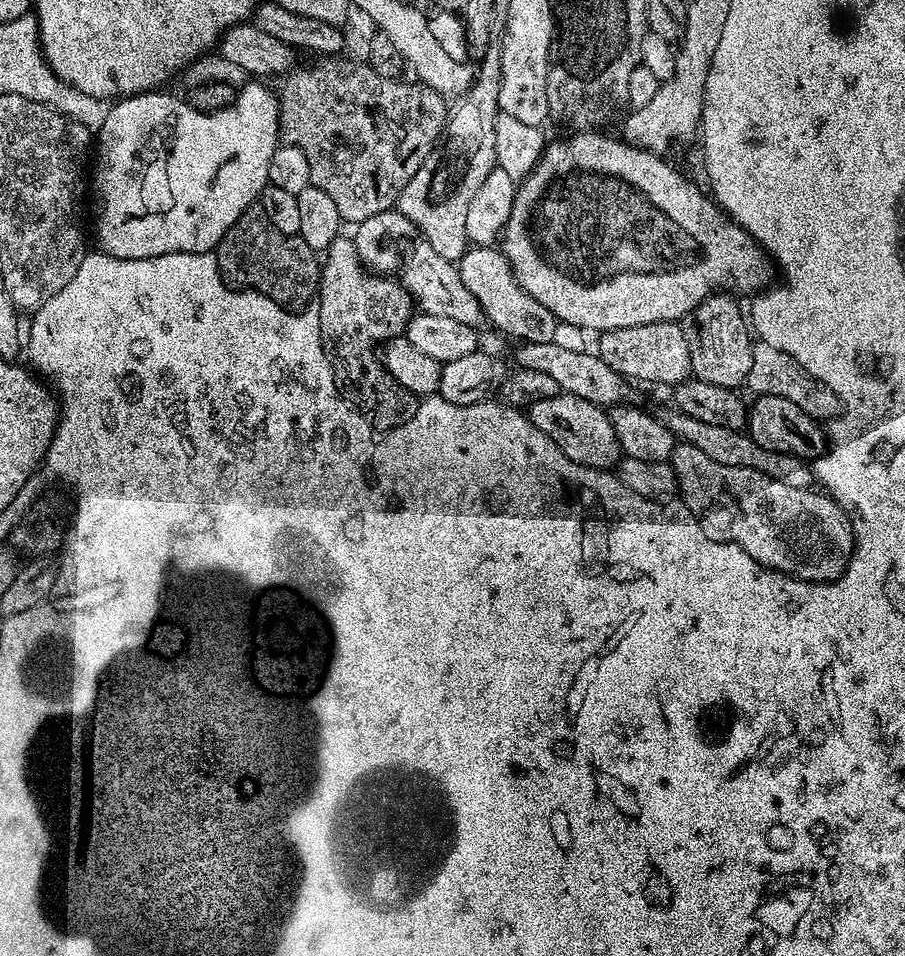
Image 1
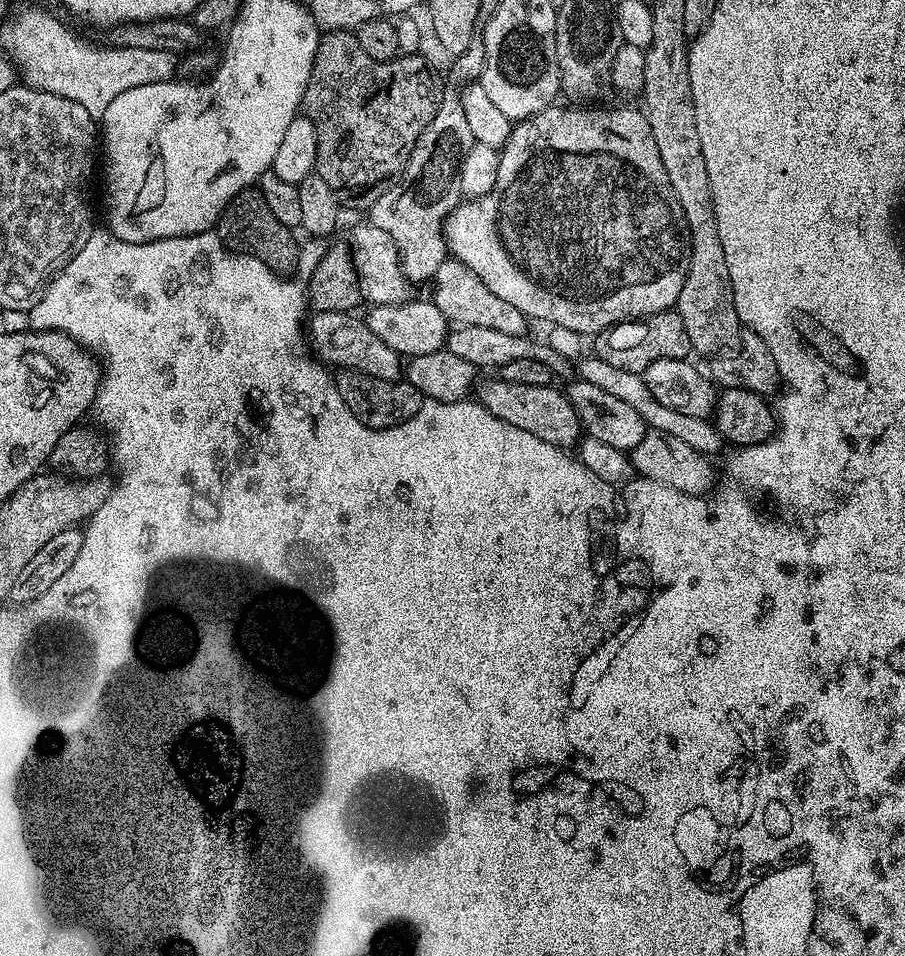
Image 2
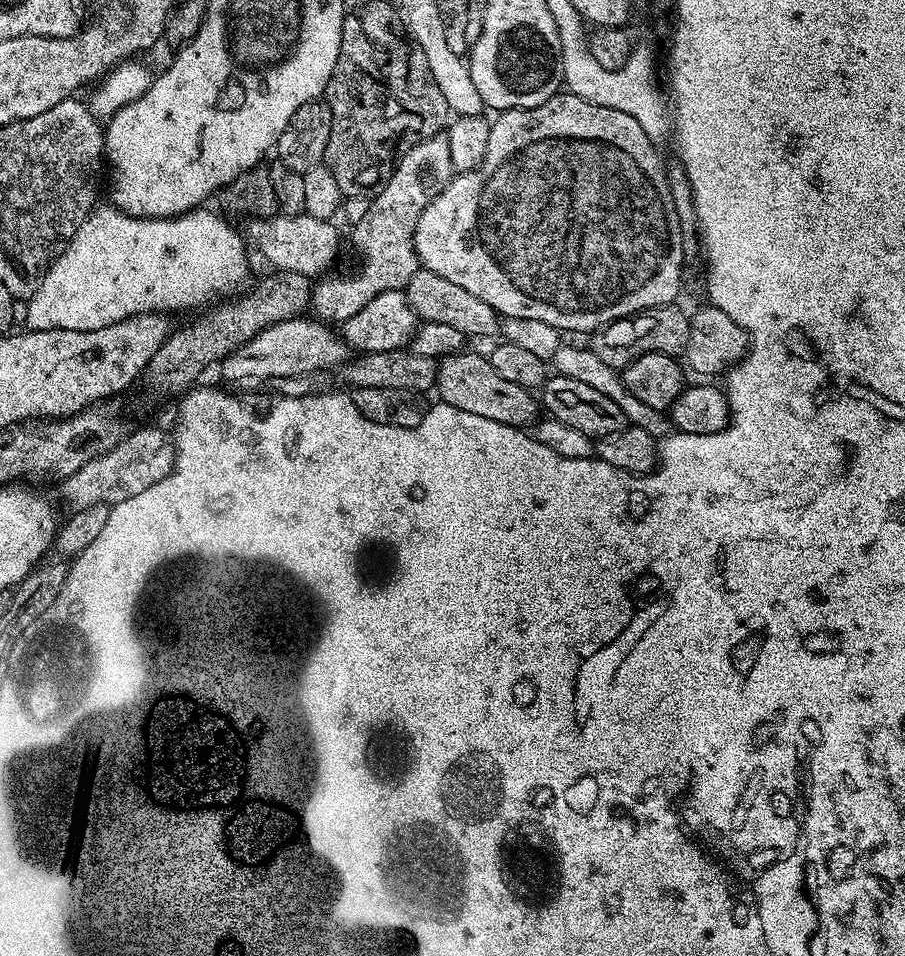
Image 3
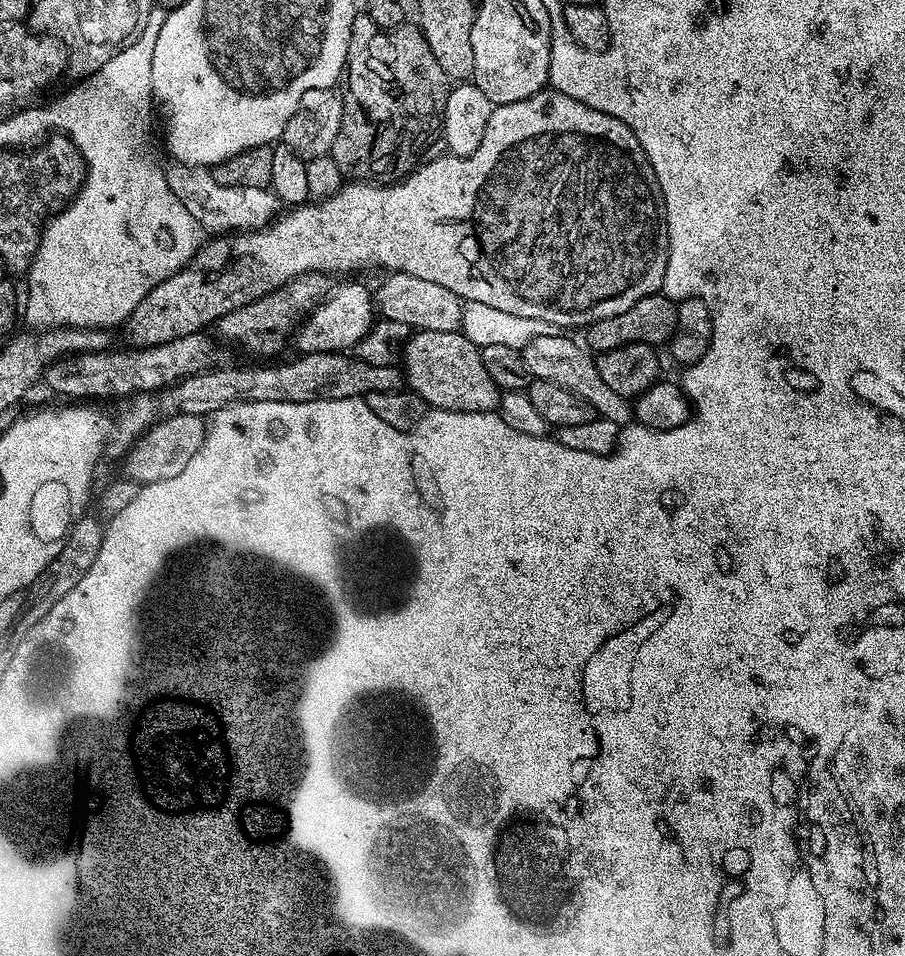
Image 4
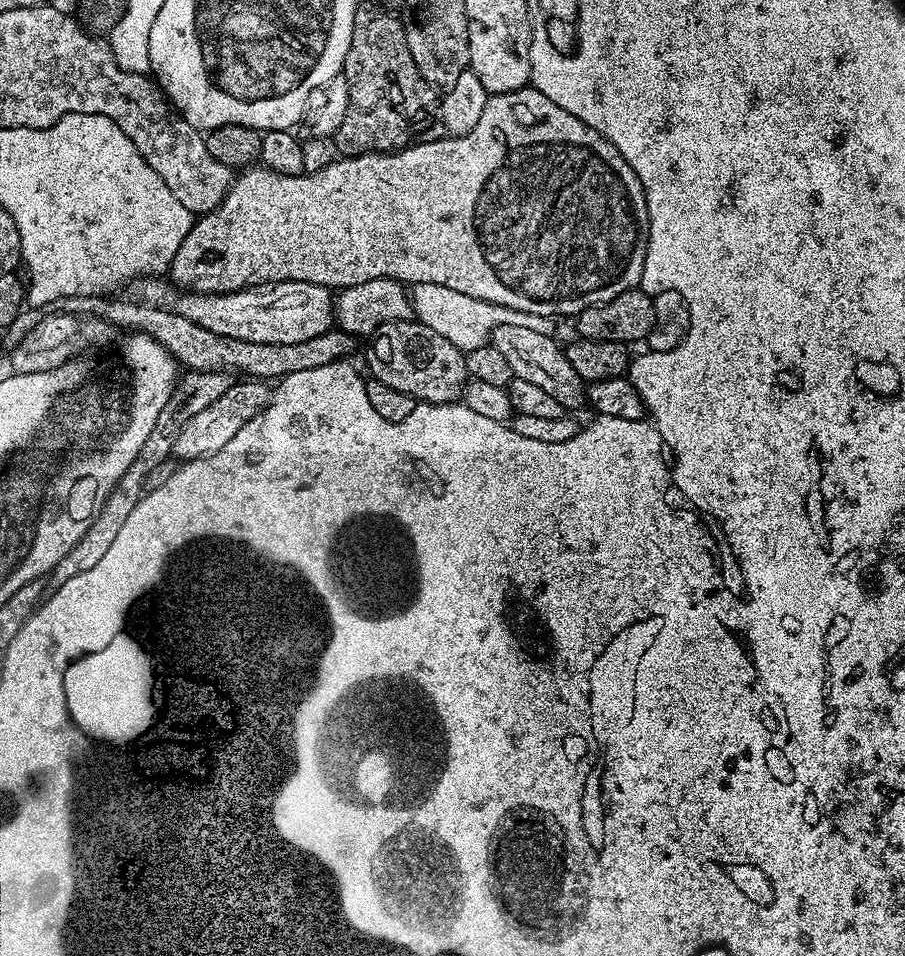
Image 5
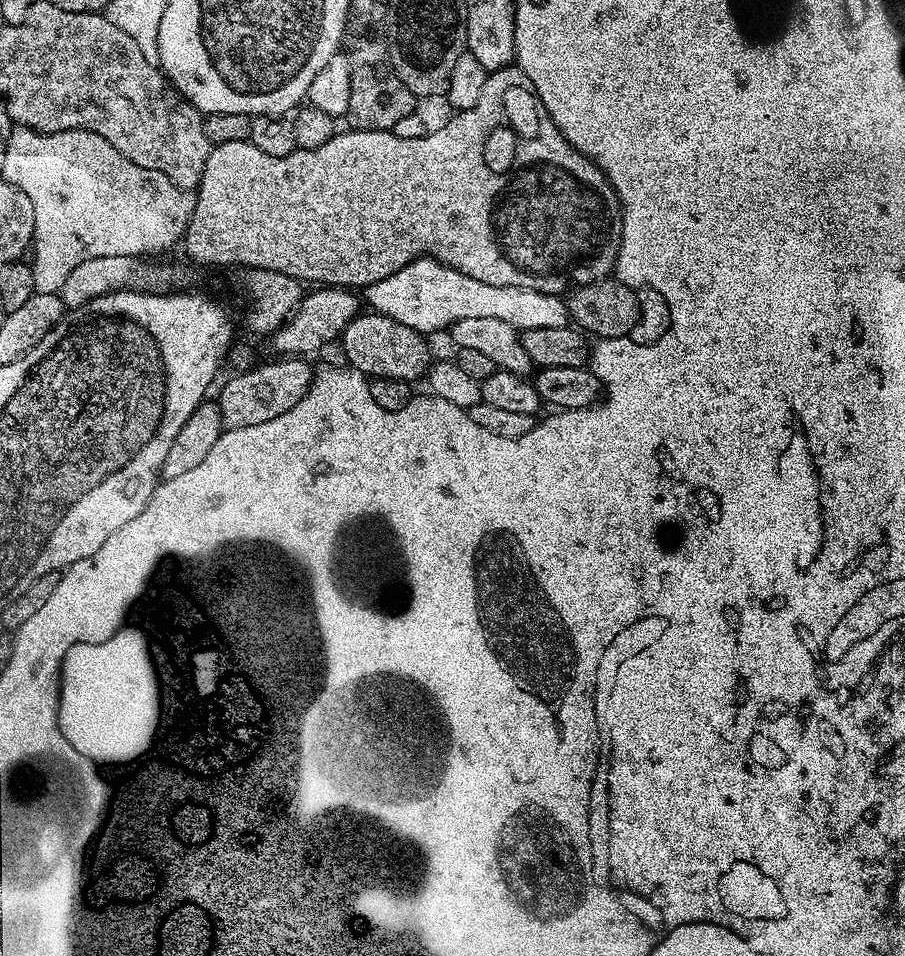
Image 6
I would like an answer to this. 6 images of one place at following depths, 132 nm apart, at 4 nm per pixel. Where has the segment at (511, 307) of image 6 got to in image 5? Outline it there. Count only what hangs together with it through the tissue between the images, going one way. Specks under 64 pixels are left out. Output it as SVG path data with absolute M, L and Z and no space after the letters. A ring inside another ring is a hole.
M413 284L410 288L412 311L415 319L430 326L442 338L454 342L462 350L477 348L489 343L490 337L498 326L526 326L526 330L535 330L538 334L552 336L554 330L553 317L526 314L518 310L510 310L506 306L498 306L494 302L486 302L478 298L469 298L466 294L458 294L458 290L450 290L450 286L434 286L433 284Z

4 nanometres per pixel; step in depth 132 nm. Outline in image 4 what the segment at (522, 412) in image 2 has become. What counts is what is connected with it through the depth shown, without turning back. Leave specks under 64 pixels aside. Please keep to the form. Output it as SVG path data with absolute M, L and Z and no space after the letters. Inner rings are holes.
M416 330L408 337L408 341L402 346L404 352L404 364L402 363L402 375L406 381L407 387L411 391L416 392L424 400L425 405L429 409L439 410L442 412L496 412L498 408L498 389L494 378L490 378L486 366L482 366L482 354L480 348L474 342L470 342L470 338L466 338L464 333L459 332L443 332L442 330L426 330L425 332Z

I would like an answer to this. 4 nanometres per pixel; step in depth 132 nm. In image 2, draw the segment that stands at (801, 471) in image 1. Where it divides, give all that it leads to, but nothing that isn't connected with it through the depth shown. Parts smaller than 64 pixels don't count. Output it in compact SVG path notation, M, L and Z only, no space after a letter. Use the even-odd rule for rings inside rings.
M599 354L591 355L581 362L579 379L590 382L590 386L598 386L598 390L606 390L606 394L611 394L613 398L628 403L633 410L638 410L651 431L671 434L681 442L686 442L686 446L694 446L694 450L705 454L713 454L722 447L720 435L711 419L693 418L691 414L682 414L679 410L670 410L670 406L662 406L662 402L650 394L650 386L646 386L641 373L618 370L618 366L610 366L610 362L606 362Z

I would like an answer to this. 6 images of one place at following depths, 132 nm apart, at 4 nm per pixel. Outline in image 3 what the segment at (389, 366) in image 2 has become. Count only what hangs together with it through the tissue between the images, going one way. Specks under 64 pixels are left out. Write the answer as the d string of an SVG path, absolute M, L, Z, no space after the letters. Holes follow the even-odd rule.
M303 314L293 320L278 322L264 328L256 336L252 336L242 347L235 349L225 357L218 370L228 380L244 380L249 376L252 380L271 382L278 378L290 378L291 376L311 377L312 372L322 372L326 368L333 368L334 370L343 365L350 356L350 347L344 340L343 335L337 329L335 332L332 329L335 327L331 323L319 318L311 318L312 320L307 320L307 318L308 316Z

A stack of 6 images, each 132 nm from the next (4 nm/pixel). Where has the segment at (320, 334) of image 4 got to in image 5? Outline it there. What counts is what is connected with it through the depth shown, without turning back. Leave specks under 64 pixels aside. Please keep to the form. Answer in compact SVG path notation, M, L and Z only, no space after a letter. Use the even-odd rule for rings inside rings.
M145 278L139 281L138 288L139 299L152 308L177 312L182 314L182 318L190 318L190 322L198 322L198 326L214 334L238 338L242 342L307 342L310 338L318 338L318 334L326 334L334 324L334 296L321 284L283 280L237 292L199 293L187 290L179 292L177 285L164 278Z

